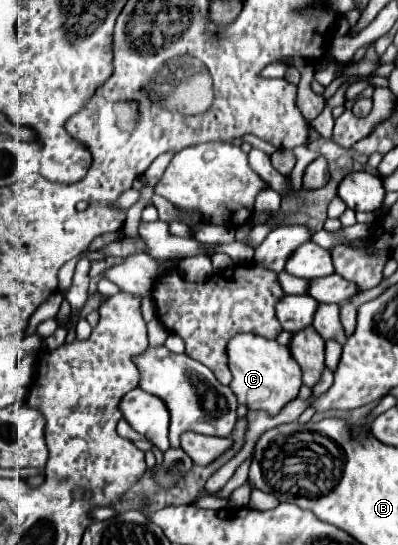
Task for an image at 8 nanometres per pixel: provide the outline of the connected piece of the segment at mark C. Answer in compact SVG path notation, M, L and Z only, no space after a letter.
M236 335L228 345L228 365L232 371L230 389L236 393L238 403L246 405L250 411L266 411L268 415L278 415L284 405L298 397L302 387L302 371L290 349L278 341L270 341L258 335Z

